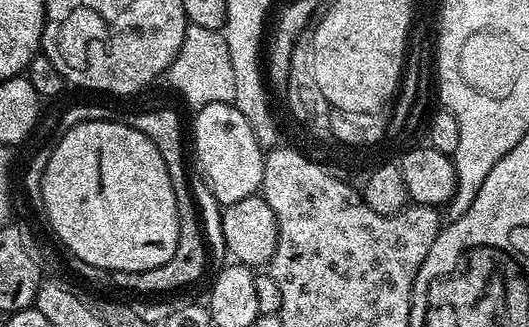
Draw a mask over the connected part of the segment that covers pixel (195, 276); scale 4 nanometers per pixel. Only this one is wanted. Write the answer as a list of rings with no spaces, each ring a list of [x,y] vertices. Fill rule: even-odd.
[[[154,108],[151,112],[138,112],[134,117],[129,117],[129,124],[136,130],[140,130],[140,134],[144,134],[148,138],[152,138],[152,142],[156,146],[156,150],[160,150],[160,154],[164,158],[164,166],[168,166],[168,178],[172,178],[172,190],[176,194],[176,210],[178,211],[178,241],[176,242],[176,250],[172,250],[172,258],[168,258],[168,262],[164,262],[164,266],[156,266],[147,272],[116,272],[113,273],[115,289],[122,290],[126,284],[134,284],[131,293],[138,294],[142,288],[157,288],[160,294],[174,292],[177,288],[186,288],[189,284],[194,284],[206,272],[206,244],[202,241],[202,228],[198,225],[198,208],[194,205],[194,192],[190,189],[190,180],[186,177],[186,160],[188,164],[188,156],[182,153],[182,120],[170,108]]]

